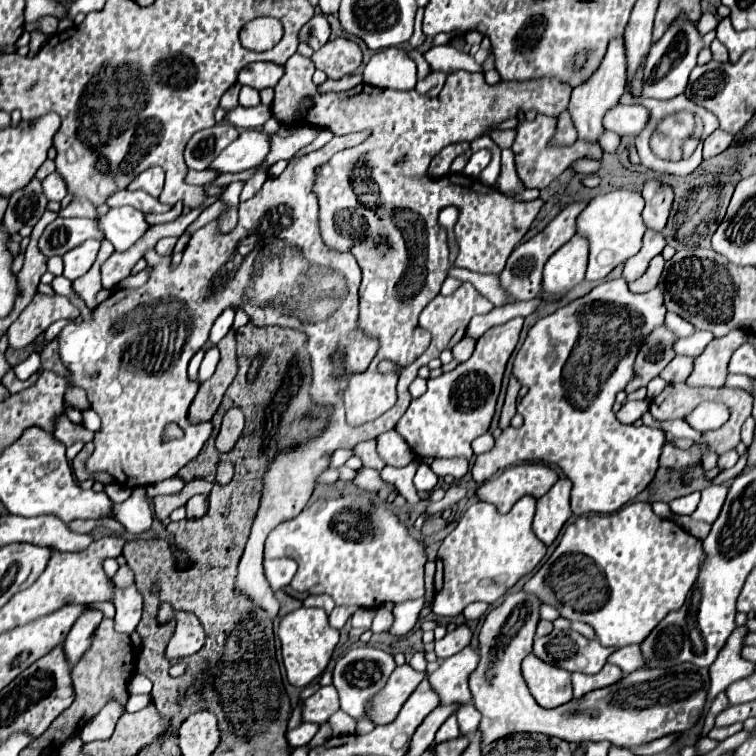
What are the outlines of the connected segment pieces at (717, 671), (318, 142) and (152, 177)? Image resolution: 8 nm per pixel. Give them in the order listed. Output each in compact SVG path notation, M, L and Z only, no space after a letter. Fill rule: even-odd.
M738 627L732 637L728 639L728 645L720 651L720 657L710 667L710 691L708 701L712 701L718 693L722 693L730 683L744 679L755 672L755 664L740 657L742 639L746 637L746 629Z
M323 129L318 137L309 145L298 151L292 159L299 158L303 155L306 155L312 151L318 150L321 147L323 147L325 144L327 144L329 141L333 139L334 135L331 131L328 131L327 129Z
M150 167L144 173L140 173L126 189L128 191L136 191L142 189L152 197L158 197L162 193L162 185L164 185L164 171L162 167Z

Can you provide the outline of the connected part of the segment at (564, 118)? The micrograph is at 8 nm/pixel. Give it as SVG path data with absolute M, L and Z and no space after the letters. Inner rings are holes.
M562 112L557 118L558 131L556 131L556 143L572 143L576 141L576 129L569 112Z

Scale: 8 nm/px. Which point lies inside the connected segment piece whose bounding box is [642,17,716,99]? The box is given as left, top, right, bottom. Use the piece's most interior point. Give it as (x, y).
(669, 63)

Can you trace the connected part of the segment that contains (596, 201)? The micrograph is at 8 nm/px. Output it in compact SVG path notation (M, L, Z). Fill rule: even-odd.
M618 189L606 195L598 195L590 201L590 205L580 213L578 233L584 233L590 241L590 261L586 279L598 281L604 279L616 265L624 263L632 255L636 255L642 247L642 237L646 233L646 225L640 217L644 209L644 199L636 191Z

